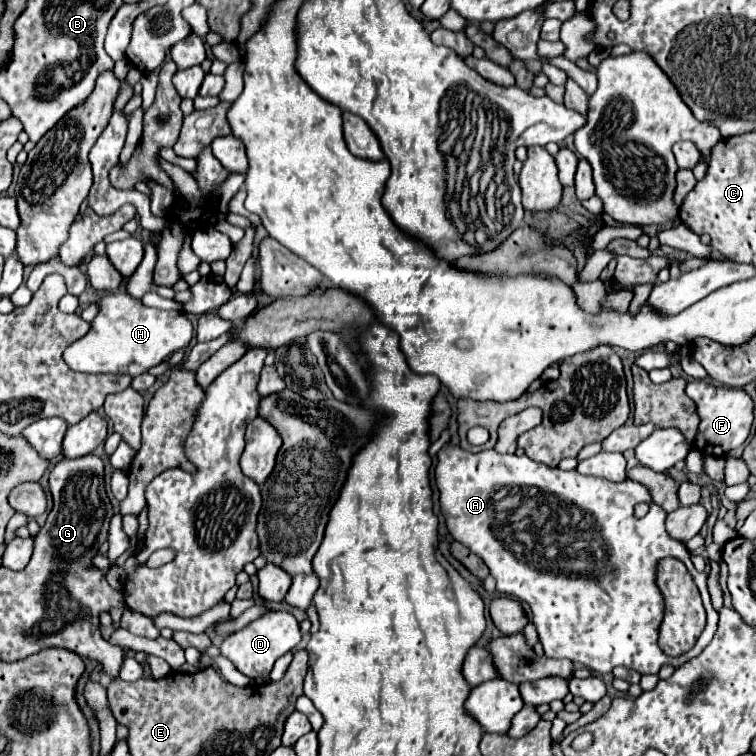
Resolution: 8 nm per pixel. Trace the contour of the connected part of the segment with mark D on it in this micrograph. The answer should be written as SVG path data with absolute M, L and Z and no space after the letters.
M270 610L270 612L262 614L258 620L244 626L240 632L226 636L220 646L220 654L224 658L228 658L236 666L236 670L242 672L244 676L248 676L252 680L266 680L274 662L282 654L286 654L294 646L298 646L300 638L302 638L300 624L290 612L272 612Z

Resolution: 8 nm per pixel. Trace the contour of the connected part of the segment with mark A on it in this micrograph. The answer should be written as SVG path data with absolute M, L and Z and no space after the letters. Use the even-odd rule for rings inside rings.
M446 444L440 452L438 452L438 466L436 466L436 486L438 486L438 480L440 480L440 510L446 518L446 526L452 534L454 540L462 542L464 546L468 546L474 554L478 554L486 566L490 568L490 574L494 576L496 580L496 590L504 596L510 596L510 598L516 598L520 602L526 602L532 610L532 622L536 626L536 632L538 632L538 638L540 638L540 644L544 646L544 654L548 658L568 658L576 664L582 664L586 666L590 672L600 672L600 674L606 674L606 672L612 672L616 666L624 666L624 668L630 668L630 670L636 670L638 674L658 674L658 670L664 666L664 664L672 664L672 666L682 666L684 662L688 662L690 658L698 656L706 644L712 640L714 632L716 632L716 624L718 624L718 612L712 608L710 604L710 594L708 594L708 586L706 586L706 580L708 576L704 572L698 572L690 560L690 552L686 546L682 546L680 542L672 540L668 534L666 534L666 528L664 528L664 520L666 520L666 512L664 510L658 510L658 506L654 506L652 498L650 498L650 492L646 490L646 486L634 482L634 480L624 480L624 482L610 482L610 480L602 480L602 478L596 478L596 476L582 476L578 474L576 470L570 470L570 472L564 472L560 468L550 468L546 464L538 464L534 460L530 460L528 456L506 456L506 454L498 454L496 450L482 450L482 452L466 452L462 450L460 446L450 446ZM638 502L646 502L650 504L650 510L646 516L638 518L634 516L634 506ZM664 556L674 556L678 560L682 560L686 564L686 568L690 570L700 594L702 594L702 602L704 602L704 608L706 608L706 614L708 614L708 622L706 622L706 628L704 632L700 634L698 642L694 644L694 648L682 656L676 656L676 658L670 658L666 656L660 648L658 648L658 628L660 628L660 622L664 618L664 602L662 602L662 596L658 594L658 586L654 584L654 578L656 578L656 564L660 558Z

